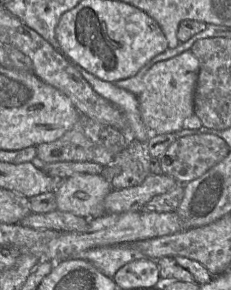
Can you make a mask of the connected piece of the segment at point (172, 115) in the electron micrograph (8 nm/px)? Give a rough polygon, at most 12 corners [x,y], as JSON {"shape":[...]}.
{"shape":[[191,50],[155,63],[138,96],[151,134],[194,114],[199,62]]}

